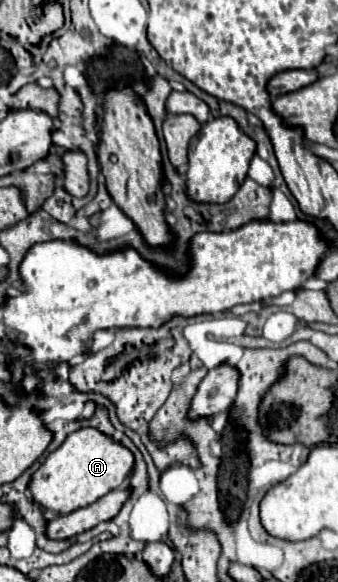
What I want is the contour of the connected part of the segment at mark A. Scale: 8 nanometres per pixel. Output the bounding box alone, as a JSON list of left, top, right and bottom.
[30,427,134,513]

